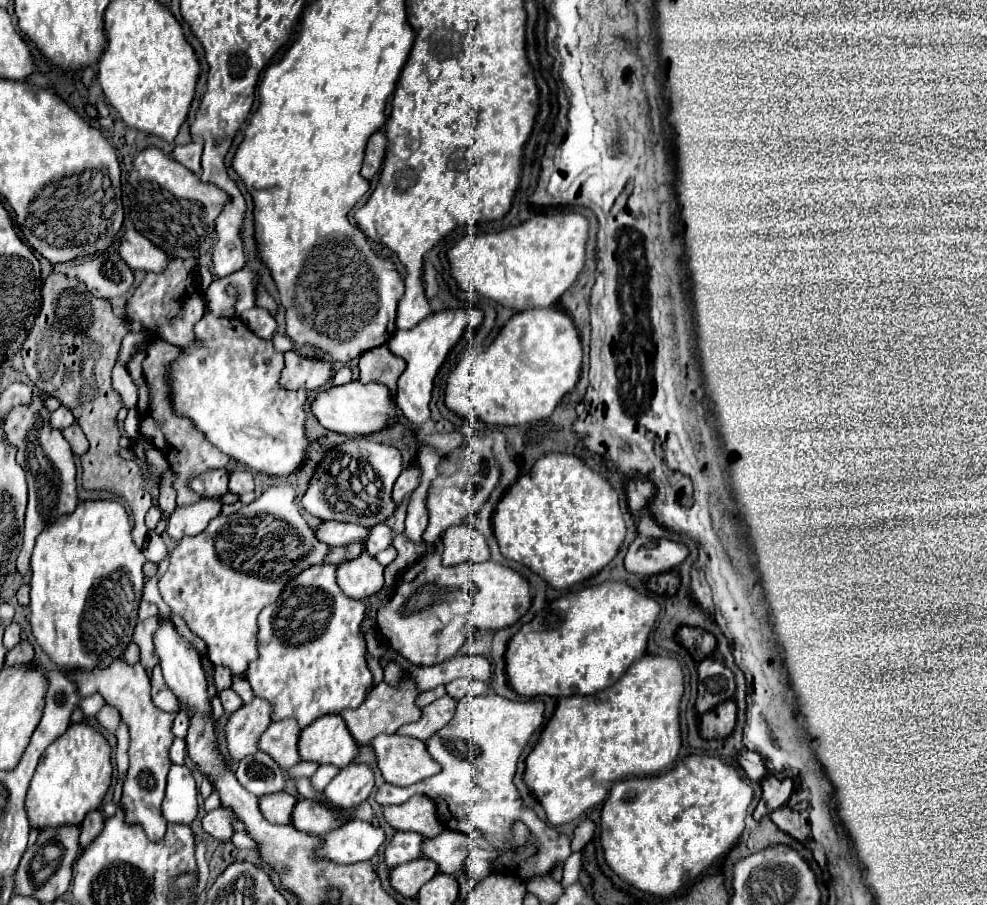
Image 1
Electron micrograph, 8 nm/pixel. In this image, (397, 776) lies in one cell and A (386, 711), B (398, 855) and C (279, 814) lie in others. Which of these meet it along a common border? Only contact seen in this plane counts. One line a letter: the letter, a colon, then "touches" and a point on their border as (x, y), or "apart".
A: touches (381, 733)
B: apart
C: apart

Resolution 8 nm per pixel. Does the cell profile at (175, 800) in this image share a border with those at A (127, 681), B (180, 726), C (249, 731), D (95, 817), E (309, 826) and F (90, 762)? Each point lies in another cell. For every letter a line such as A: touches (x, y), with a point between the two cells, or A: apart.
A: touches (164, 795)
B: apart
C: apart
D: apart
E: apart
F: apart

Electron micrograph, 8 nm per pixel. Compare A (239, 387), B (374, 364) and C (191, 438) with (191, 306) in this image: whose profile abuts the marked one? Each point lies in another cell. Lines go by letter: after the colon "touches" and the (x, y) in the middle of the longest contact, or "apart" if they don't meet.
A: touches (193, 333)
B: apart
C: touches (165, 340)

